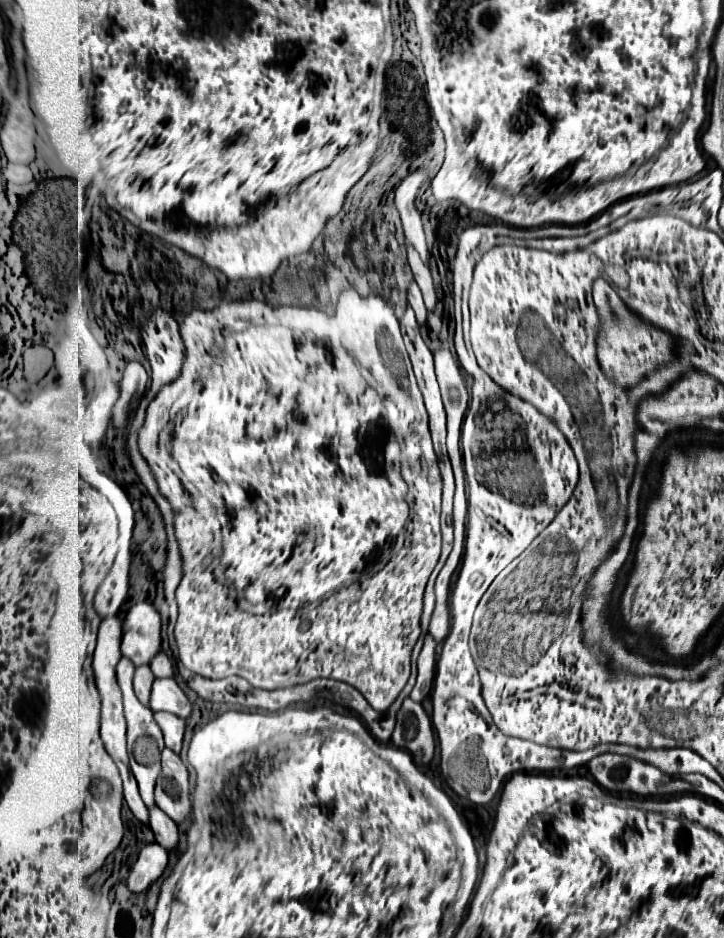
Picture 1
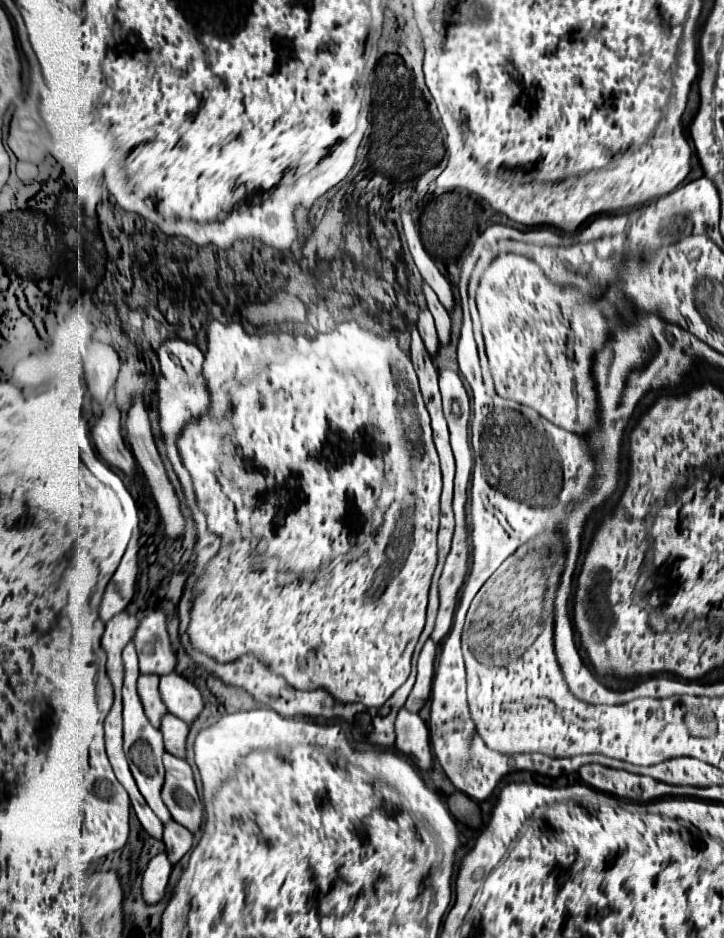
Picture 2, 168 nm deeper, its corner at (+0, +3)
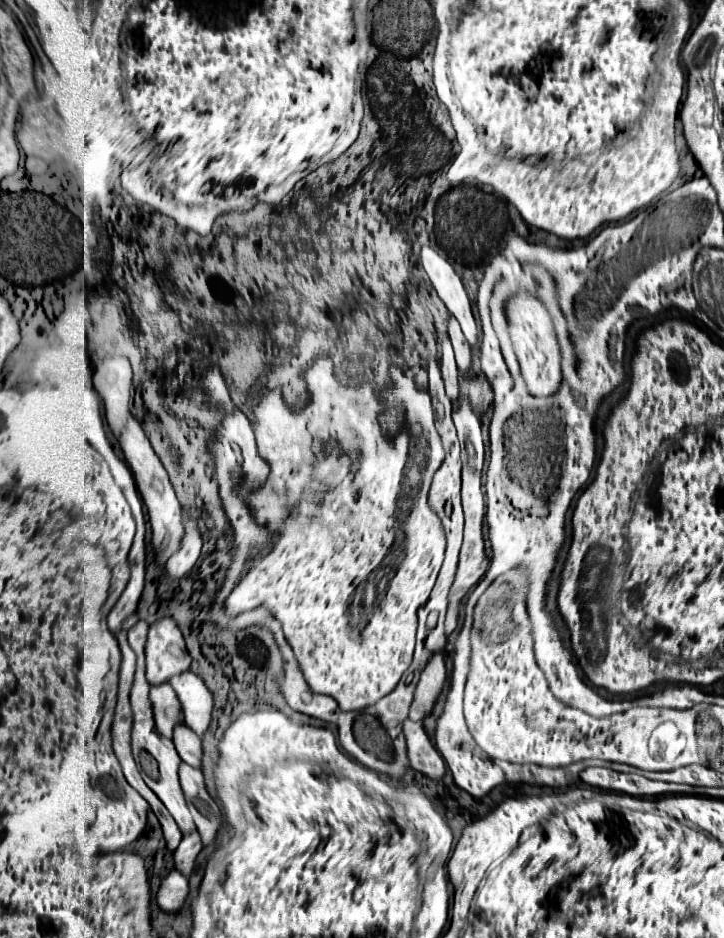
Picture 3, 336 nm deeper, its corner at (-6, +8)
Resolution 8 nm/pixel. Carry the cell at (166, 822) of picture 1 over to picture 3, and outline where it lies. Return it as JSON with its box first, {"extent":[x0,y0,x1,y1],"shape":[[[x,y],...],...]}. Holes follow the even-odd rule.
{"extent":[173,833,203,877],"shape":[[[191,833],[191,835],[183,837],[177,851],[173,853],[175,869],[179,873],[183,873],[185,877],[189,877],[195,869],[195,859],[197,859],[201,849],[203,849],[203,845],[201,845],[201,839],[199,839],[199,833]]]}

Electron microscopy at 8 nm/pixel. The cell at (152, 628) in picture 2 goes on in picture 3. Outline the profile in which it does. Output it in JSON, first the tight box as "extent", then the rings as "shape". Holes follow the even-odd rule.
{"extent":[145,617,191,685],"shape":[[[171,617],[159,619],[149,627],[145,645],[147,655],[147,681],[151,685],[167,683],[171,677],[191,667],[191,657],[185,639]]]}

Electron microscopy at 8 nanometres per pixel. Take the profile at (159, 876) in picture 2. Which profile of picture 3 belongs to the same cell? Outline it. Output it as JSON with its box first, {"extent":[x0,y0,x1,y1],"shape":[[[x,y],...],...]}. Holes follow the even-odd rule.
{"extent":[157,871,189,913],"shape":[[[171,871],[163,881],[161,881],[161,889],[157,893],[157,903],[163,911],[169,913],[179,913],[185,899],[189,895],[189,883],[187,879],[179,873],[179,871]]]}

